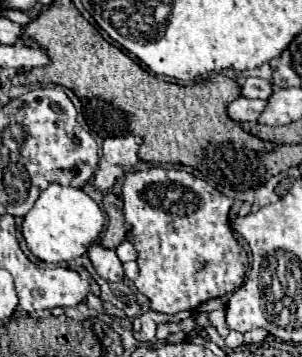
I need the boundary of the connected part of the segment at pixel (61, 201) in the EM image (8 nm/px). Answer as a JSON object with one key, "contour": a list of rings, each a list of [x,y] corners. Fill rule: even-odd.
{"contour":[[[50,184],[40,192],[32,210],[24,216],[22,236],[28,250],[38,260],[46,264],[58,264],[86,254],[86,250],[98,240],[102,228],[104,216],[100,212],[100,206],[82,188]]]}

